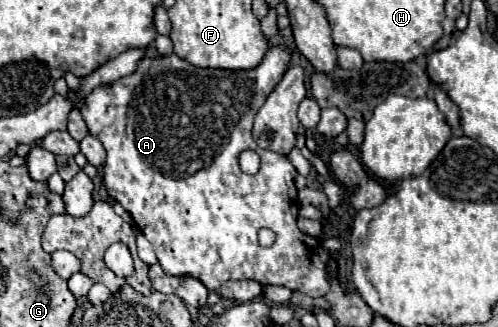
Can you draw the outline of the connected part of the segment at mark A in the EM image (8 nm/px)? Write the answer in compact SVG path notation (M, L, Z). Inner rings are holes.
M271 47L265 53L263 61L255 69L249 69L249 71L223 71L223 69L195 67L189 61L183 61L181 57L177 57L175 53L167 55L167 57L153 57L153 59L143 57L139 61L137 69L131 75L121 77L119 81L109 83L109 85L99 85L87 95L87 99L85 99L83 107L81 107L81 115L83 115L83 119L85 119L87 127L89 127L89 133L95 135L103 143L103 147L107 151L107 161L103 165L103 183L107 187L107 193L109 193L111 199L121 203L125 211L131 213L131 217L133 217L135 225L139 227L139 231L153 243L157 259L159 259L159 265L163 267L165 273L169 273L169 275L191 275L191 277L203 281L207 285L207 289L211 289L211 291L217 291L221 287L221 283L229 281L229 279L255 279L261 285L283 285L283 287L289 287L293 291L299 289L299 291L307 293L309 297L321 297L329 289L327 273L325 273L329 253L321 247L321 239L309 237L309 235L305 235L305 233L301 233L297 229L298 189L293 183L297 171L291 165L291 161L287 157L283 157L281 153L259 149L255 145L255 139L253 139L253 133L251 133L255 113L261 109L261 97L265 99L275 89L275 85L279 83L279 79L283 77L283 73L285 73L285 69L289 65L289 59L291 57L283 47ZM245 149L253 149L261 157L261 167L257 171L257 175L247 175L247 173L243 173L239 169L239 153L245 151ZM261 227L267 227L267 229L277 233L275 245L265 249L265 247L261 247L257 243L257 231Z

